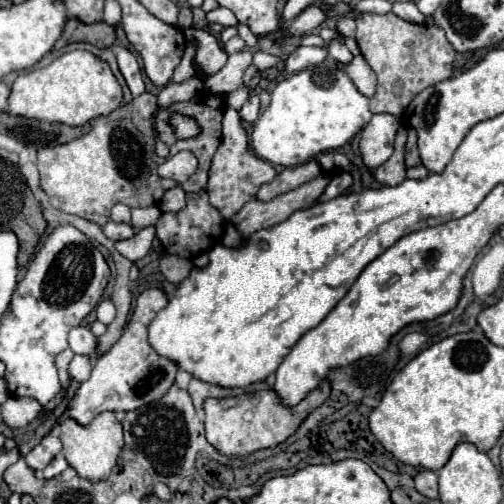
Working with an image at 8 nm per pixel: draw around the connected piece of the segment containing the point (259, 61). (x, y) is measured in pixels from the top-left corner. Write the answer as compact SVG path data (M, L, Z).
M254 51L254 61L252 61L252 63L254 63L260 71L264 71L264 69L268 69L268 67L274 67L278 61L280 61L280 59L274 57L274 55L268 55L268 53L262 53L262 51Z

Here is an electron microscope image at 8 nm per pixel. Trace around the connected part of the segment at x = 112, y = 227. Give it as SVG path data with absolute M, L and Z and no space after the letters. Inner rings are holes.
M108 221L104 225L104 233L108 239L112 241L120 241L120 239L130 239L134 235L134 229L132 225L128 223L114 223L114 221Z

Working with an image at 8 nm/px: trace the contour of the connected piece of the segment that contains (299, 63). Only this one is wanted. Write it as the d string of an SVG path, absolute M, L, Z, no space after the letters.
M300 45L300 47L288 57L286 71L296 73L296 71L302 71L302 69L308 69L308 67L312 67L312 65L322 63L326 57L328 57L328 47L302 47L302 45Z

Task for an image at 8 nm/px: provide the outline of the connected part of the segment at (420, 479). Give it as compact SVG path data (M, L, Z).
M420 471L416 477L414 477L414 483L416 483L416 491L430 497L430 499L436 499L438 497L438 475L434 471Z

